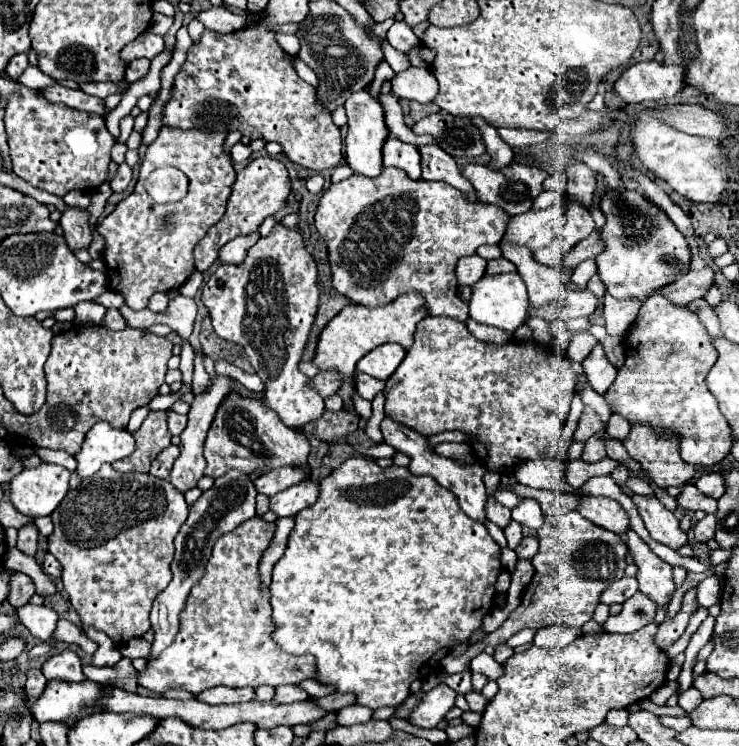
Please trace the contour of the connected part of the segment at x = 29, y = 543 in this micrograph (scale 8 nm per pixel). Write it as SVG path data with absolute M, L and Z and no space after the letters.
M25 526L19 530L19 538L17 538L17 548L21 552L25 552L27 556L35 556L37 552L37 528L35 526Z

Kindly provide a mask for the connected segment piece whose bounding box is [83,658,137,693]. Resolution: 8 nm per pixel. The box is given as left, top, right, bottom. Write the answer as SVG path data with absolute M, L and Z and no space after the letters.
M123 658L115 668L93 668L93 666L83 666L83 672L89 680L103 684L103 682L113 682L119 688L123 686L129 692L137 693L137 676L133 676L133 664L131 660Z

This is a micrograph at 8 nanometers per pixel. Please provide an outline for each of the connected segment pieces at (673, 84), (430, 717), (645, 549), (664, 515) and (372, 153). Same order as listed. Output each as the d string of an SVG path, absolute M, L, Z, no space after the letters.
M647 60L647 62L637 62L633 66L629 66L619 80L615 82L615 92L619 98L623 98L625 102L659 102L663 98L671 98L675 94L679 94L685 86L685 68L681 66L669 66L661 60Z
M439 684L423 694L419 704L409 712L407 722L411 722L417 728L437 728L437 724L445 718L445 714L455 706L455 696L457 692L445 684Z
M627 532L623 538L635 558L635 564L639 566L637 572L639 590L647 598L651 598L659 608L667 606L675 592L673 568L667 562L663 562L659 556L655 556L651 548L635 532Z
M633 496L633 502L637 504L645 528L655 542L665 544L673 550L679 550L681 546L687 544L687 534L679 528L677 516L669 512L657 498Z
M361 90L355 92L353 96L349 96L349 100L345 102L345 110L347 110L347 138L345 138L345 154L347 154L347 164L353 168L353 172L365 174L365 176L377 176L383 168L381 162L381 148L389 136L389 128L385 124L385 110L379 102L379 98L369 96L369 92Z

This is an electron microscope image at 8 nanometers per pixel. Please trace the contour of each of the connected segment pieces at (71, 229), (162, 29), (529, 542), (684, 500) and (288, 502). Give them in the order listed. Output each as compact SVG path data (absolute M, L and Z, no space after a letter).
M67 206L65 212L61 214L61 228L65 232L65 240L73 252L79 248L87 248L93 240L93 232L89 228L89 218L91 214L85 208L77 206Z
M155 14L155 16L153 16L153 20L151 20L149 30L151 30L151 32L157 32L159 36L163 36L163 34L171 28L171 24L173 24L173 18L171 18L171 16L165 16L165 14Z
M525 536L523 540L521 540L521 544L515 548L515 552L517 552L517 556L519 558L527 558L527 560L531 560L531 556L533 554L537 554L537 538L535 536Z
M685 484L685 488L681 488L677 504L687 512L697 512L697 510L703 510L707 514L717 512L717 500L703 494L695 484Z
M301 480L299 484L279 492L271 498L271 510L277 516L297 516L303 508L315 504L319 498L319 482L317 480Z

